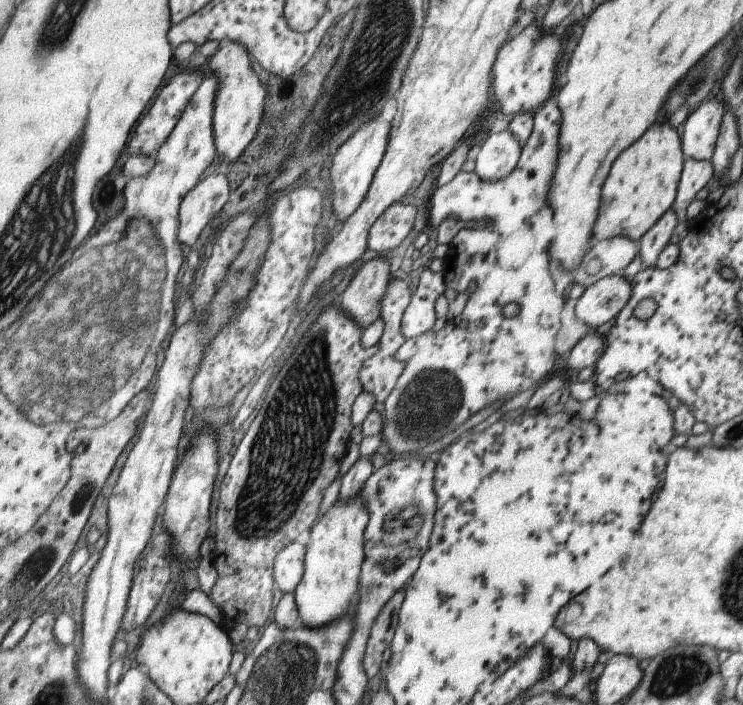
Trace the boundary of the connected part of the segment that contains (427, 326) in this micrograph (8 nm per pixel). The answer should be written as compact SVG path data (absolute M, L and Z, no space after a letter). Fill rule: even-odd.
M425 268L403 319L402 331L408 339L421 336L435 326L438 318L436 304L447 288L443 270L433 272Z

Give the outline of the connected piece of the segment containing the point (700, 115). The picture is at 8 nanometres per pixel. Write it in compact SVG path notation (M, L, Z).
M723 96L703 101L688 117L682 132L685 155L697 160L712 160L722 134L727 104Z

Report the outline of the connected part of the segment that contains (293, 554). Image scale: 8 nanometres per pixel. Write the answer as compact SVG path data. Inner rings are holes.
M292 542L279 552L274 566L276 588L284 593L294 593L304 577L306 545Z

